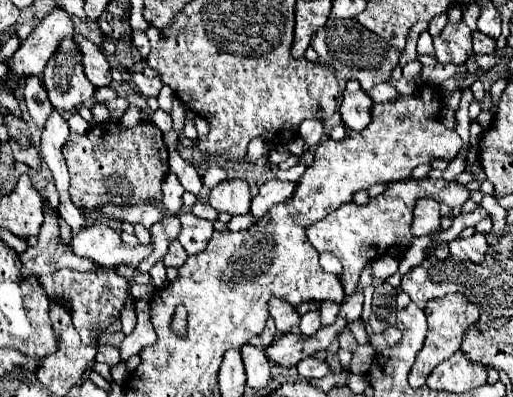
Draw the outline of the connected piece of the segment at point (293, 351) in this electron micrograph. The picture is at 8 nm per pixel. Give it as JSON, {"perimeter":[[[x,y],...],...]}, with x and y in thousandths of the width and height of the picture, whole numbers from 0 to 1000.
{"perimeter":[[[575,839],[552,844],[528,874],[517,879],[520,909],[532,914],[532,919],[548,919],[548,924],[571,924],[587,904],[606,899],[606,894],[610,894],[610,884],[591,884],[591,864],[579,859]]]}

